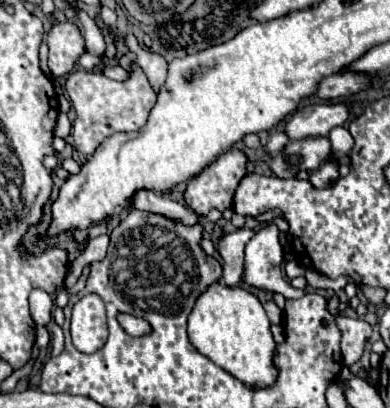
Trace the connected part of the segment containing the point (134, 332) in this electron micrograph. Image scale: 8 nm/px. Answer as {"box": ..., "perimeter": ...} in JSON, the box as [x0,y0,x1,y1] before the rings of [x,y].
{"box":[119,314,151,336],"perimeter":[[[119,314],[119,322],[131,336],[143,336],[151,330],[149,324],[143,318],[135,318],[135,316],[129,316],[129,314]]]}

